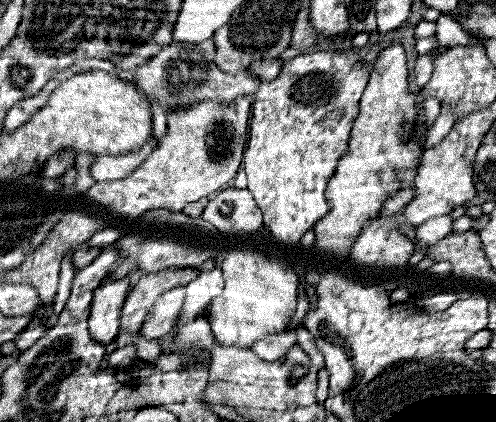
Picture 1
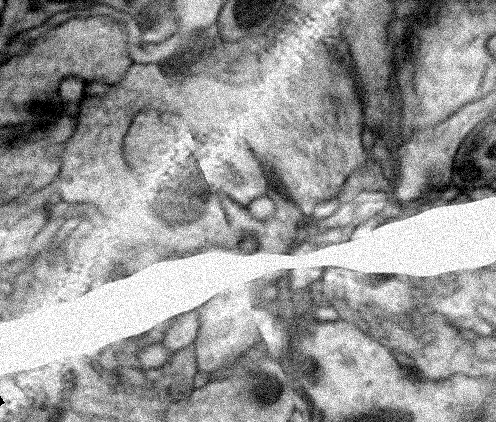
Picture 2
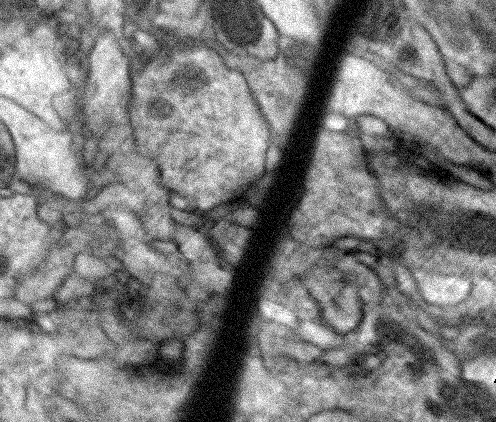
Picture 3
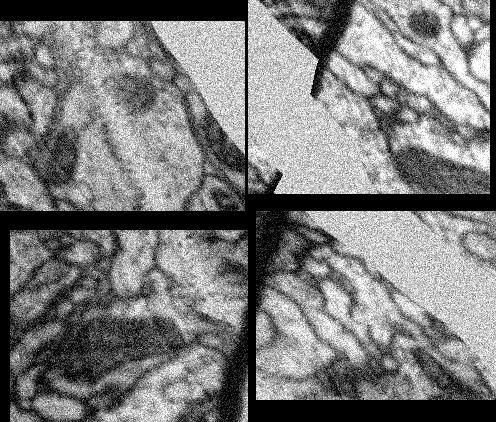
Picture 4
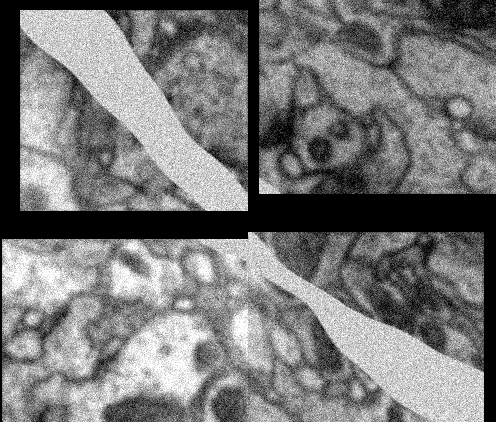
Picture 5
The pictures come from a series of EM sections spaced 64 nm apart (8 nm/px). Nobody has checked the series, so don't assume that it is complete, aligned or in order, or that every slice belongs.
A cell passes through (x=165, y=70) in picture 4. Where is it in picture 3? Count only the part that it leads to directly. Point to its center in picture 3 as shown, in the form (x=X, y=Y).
(x=241, y=62)

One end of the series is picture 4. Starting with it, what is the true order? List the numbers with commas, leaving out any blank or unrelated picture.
4, 1, 3, 2, 5

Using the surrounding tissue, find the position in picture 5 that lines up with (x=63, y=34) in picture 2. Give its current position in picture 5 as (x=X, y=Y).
(x=465, y=58)

